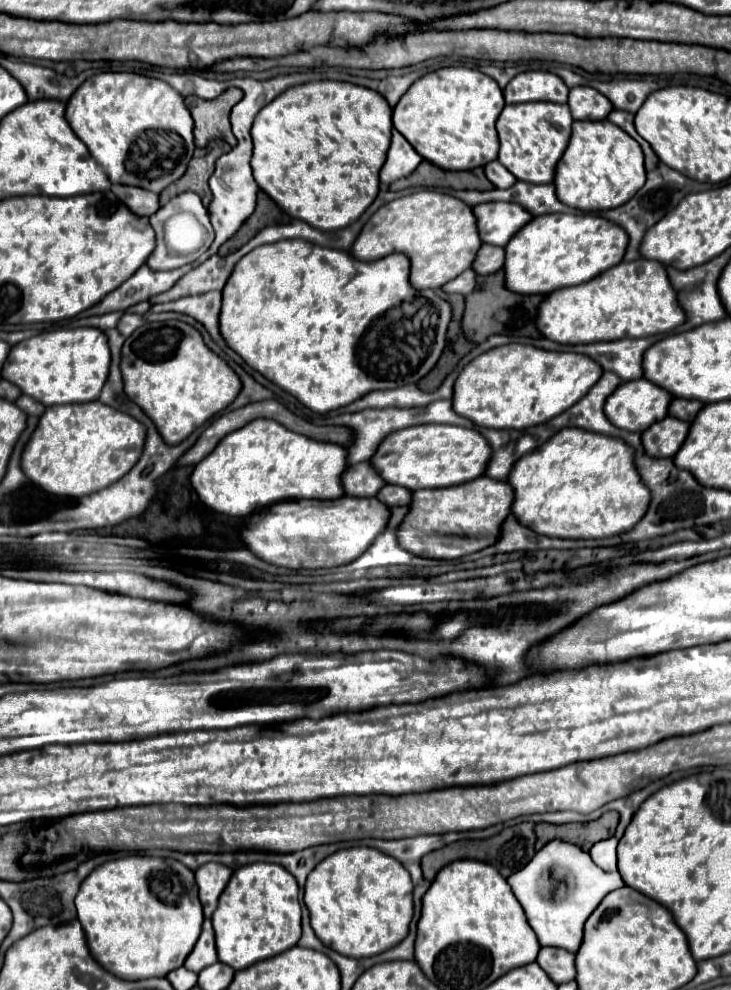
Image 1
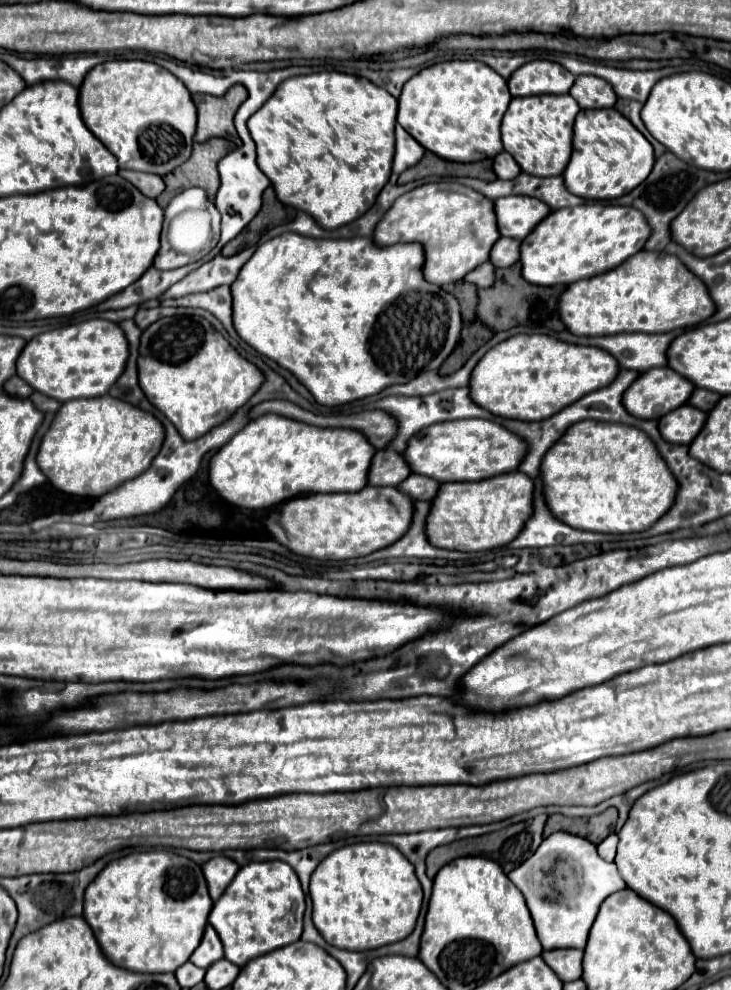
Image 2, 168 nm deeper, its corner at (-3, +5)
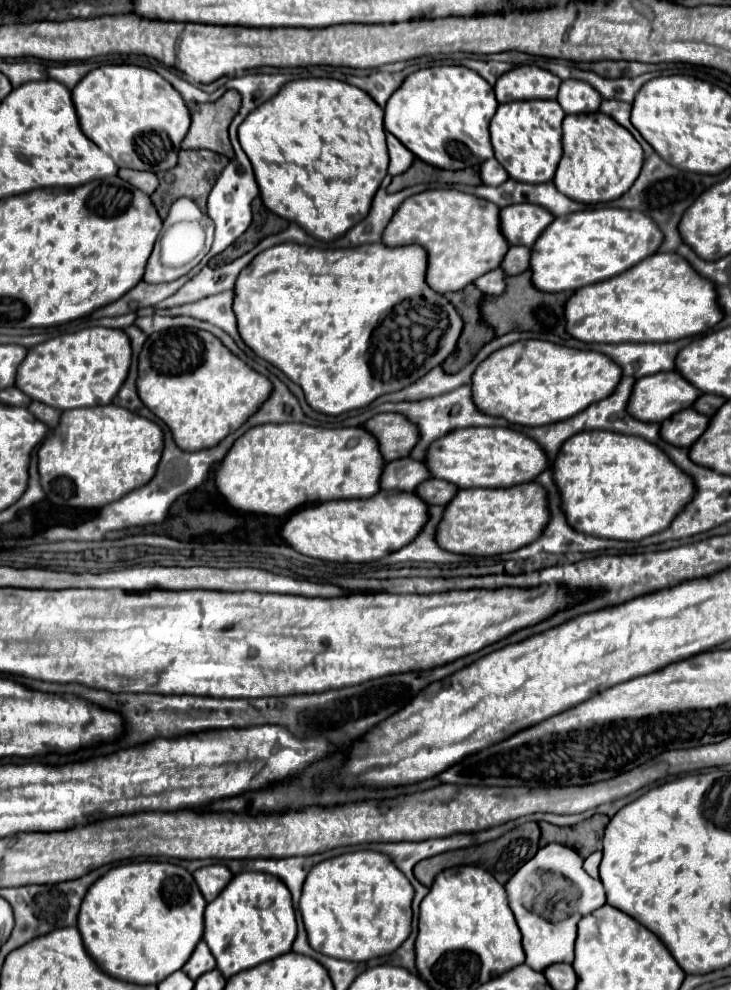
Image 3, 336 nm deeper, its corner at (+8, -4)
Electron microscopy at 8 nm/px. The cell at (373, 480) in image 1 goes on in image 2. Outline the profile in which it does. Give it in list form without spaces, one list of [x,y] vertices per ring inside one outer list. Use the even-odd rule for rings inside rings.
[[[377,451],[371,459],[371,467],[369,467],[369,485],[375,487],[395,487],[399,485],[403,479],[409,477],[409,467],[403,461],[401,453],[395,451]]]

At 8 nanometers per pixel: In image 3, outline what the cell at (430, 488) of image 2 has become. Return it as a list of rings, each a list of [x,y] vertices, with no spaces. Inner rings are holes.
[[[432,478],[428,482],[424,482],[422,486],[418,486],[416,494],[420,498],[424,498],[428,504],[448,504],[454,494],[458,492],[458,486],[446,482],[446,480],[438,480],[438,478]]]

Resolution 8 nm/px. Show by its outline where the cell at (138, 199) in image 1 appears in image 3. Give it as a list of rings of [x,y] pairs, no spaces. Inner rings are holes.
[[[120,168],[120,178],[126,178],[132,186],[138,190],[152,194],[158,188],[158,178],[154,172],[142,172],[142,170],[130,170],[130,168]]]

